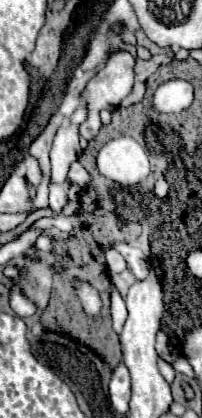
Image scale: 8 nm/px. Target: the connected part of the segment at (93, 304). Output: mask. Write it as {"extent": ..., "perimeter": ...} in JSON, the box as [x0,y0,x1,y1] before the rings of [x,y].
{"extent":[74,278,102,318],"perimeter":[[[74,278],[74,292],[80,298],[86,316],[96,318],[100,314],[100,310],[102,310],[102,302],[100,302],[98,290],[90,282],[80,280],[80,278]]]}

